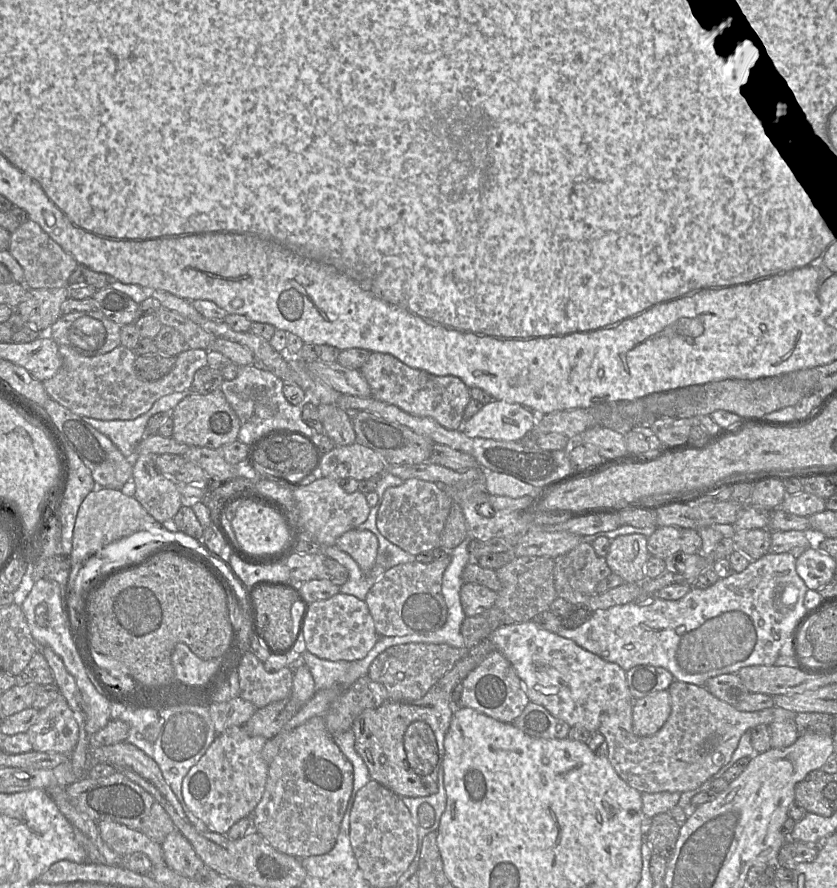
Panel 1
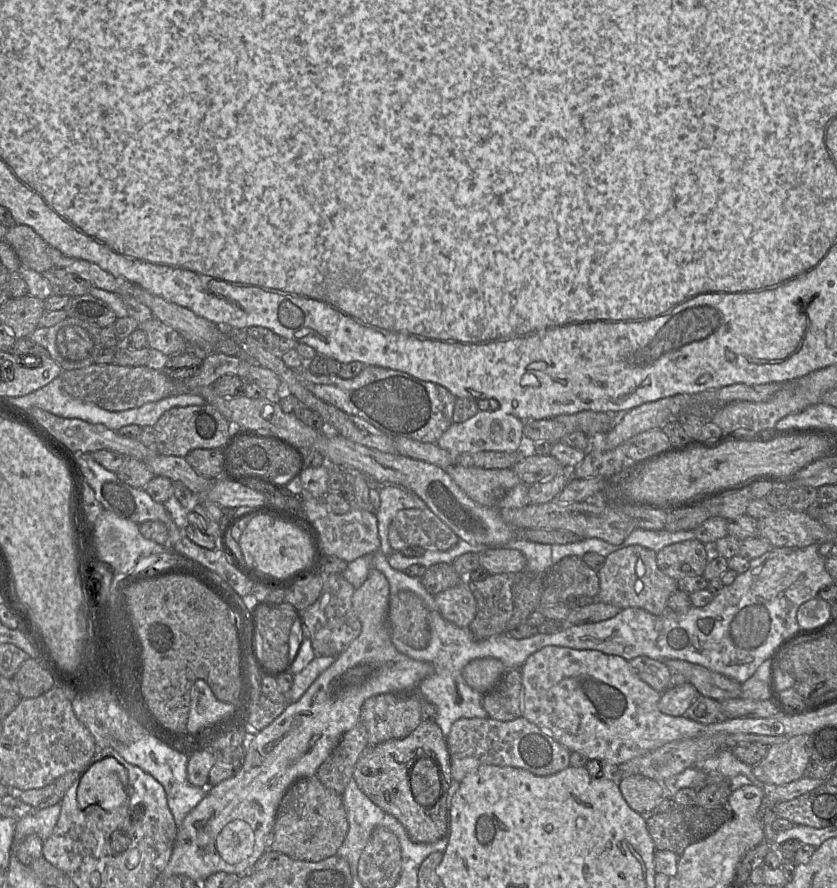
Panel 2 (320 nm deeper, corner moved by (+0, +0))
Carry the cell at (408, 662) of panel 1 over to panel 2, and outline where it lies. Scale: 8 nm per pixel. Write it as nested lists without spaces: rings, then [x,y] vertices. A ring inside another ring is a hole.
[[[419,688],[411,691],[381,693],[368,698],[361,707],[360,722],[367,731],[368,745],[377,745],[411,734],[422,722],[423,694]]]

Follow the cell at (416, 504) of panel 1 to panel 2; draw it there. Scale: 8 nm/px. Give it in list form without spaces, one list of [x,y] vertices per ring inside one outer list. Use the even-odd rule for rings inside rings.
[[[429,508],[398,511],[388,529],[389,543],[396,552],[409,546],[421,546],[431,551],[447,551],[455,546],[459,539]]]

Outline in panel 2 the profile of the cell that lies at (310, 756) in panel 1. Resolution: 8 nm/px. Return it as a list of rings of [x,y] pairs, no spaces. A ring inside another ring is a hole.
[[[317,775],[295,781],[282,797],[277,809],[268,850],[310,862],[336,855],[349,829],[342,797],[323,785]]]

